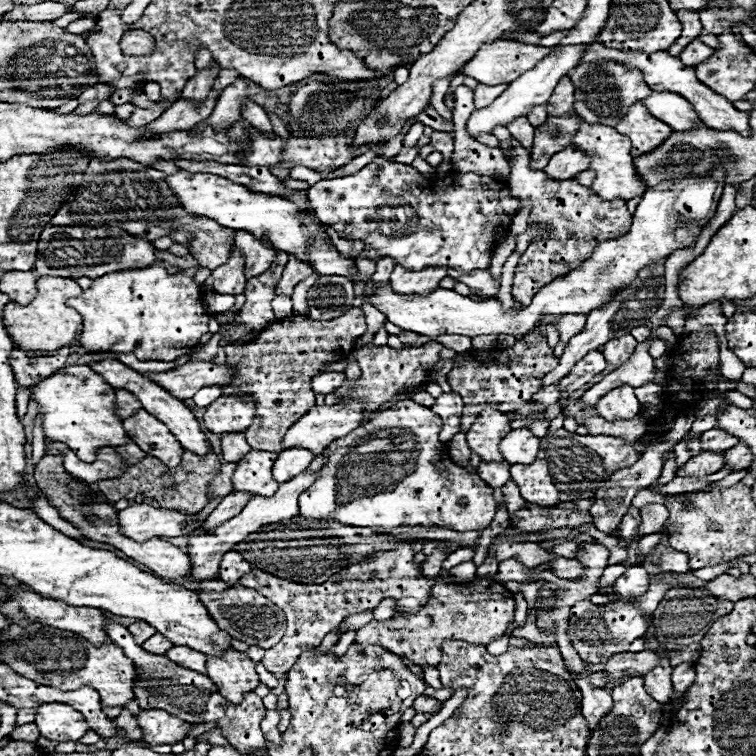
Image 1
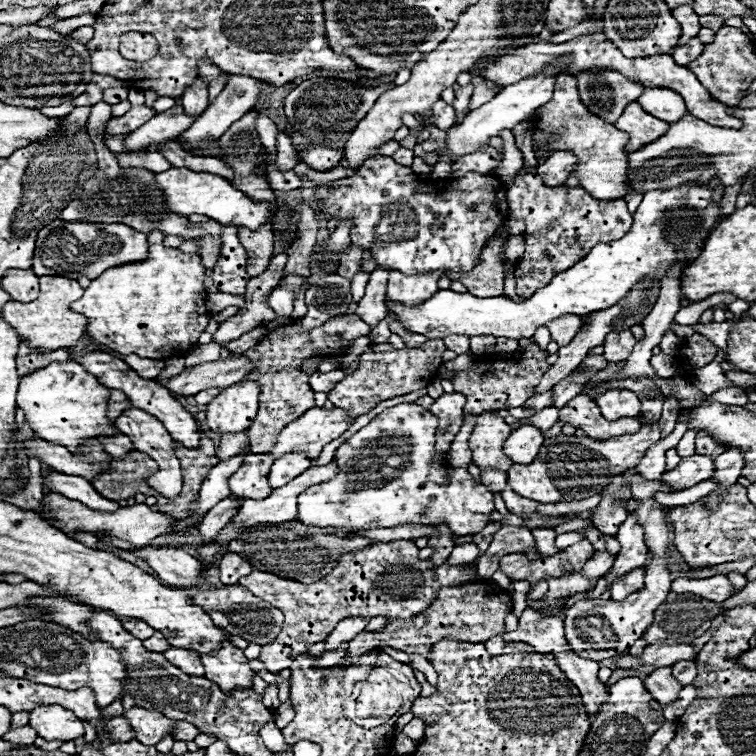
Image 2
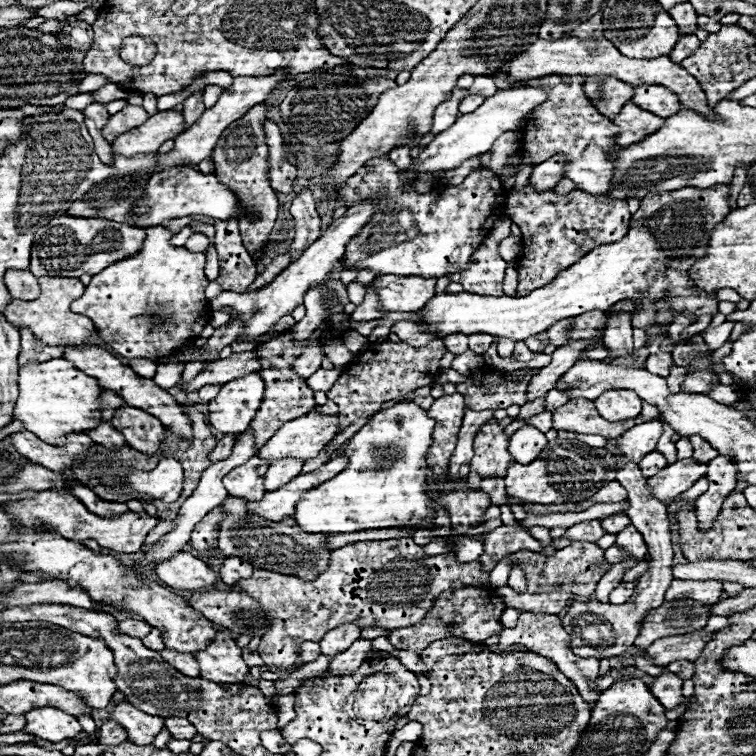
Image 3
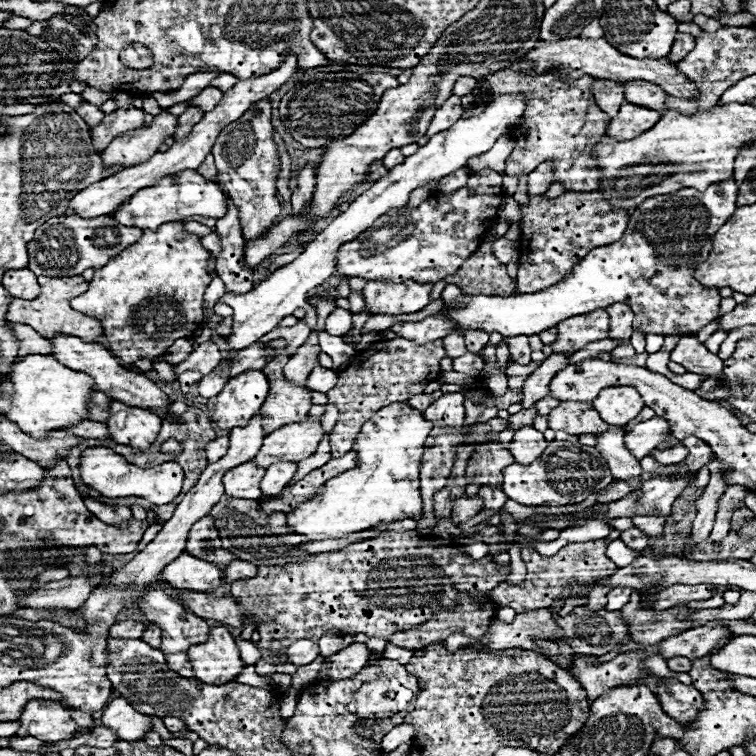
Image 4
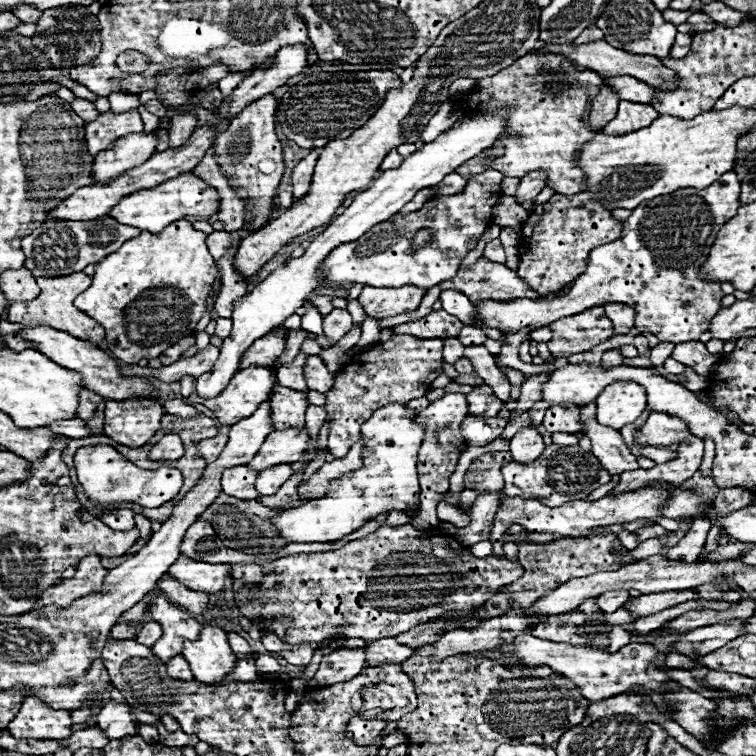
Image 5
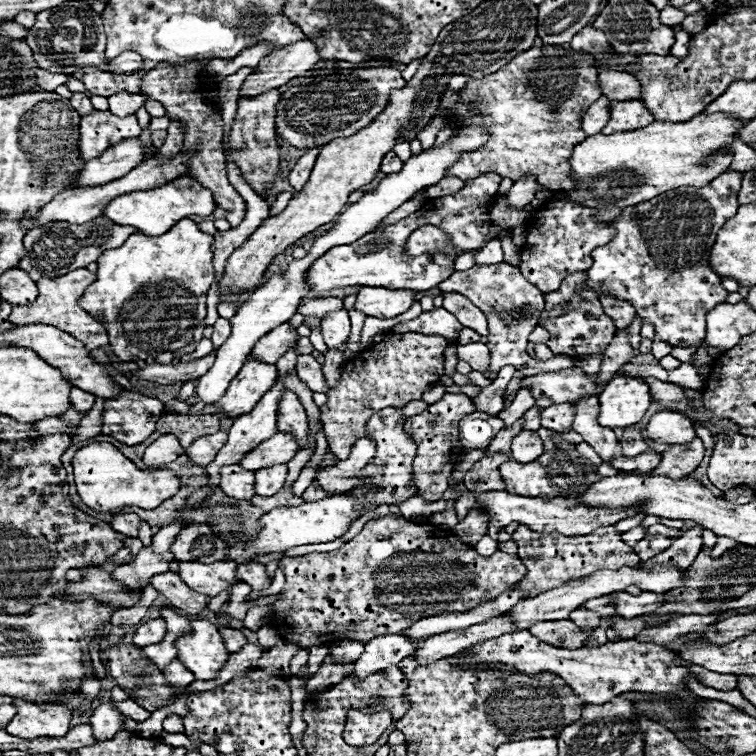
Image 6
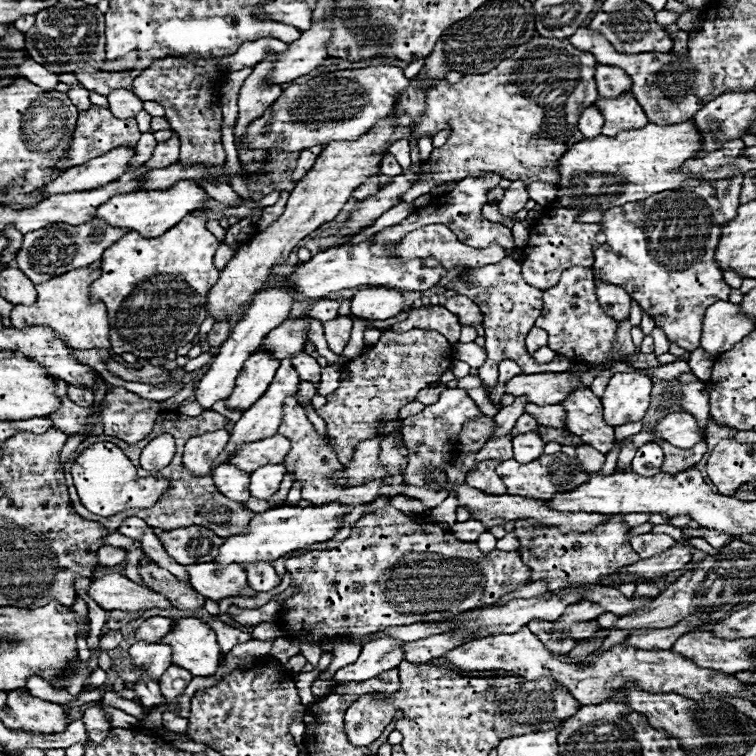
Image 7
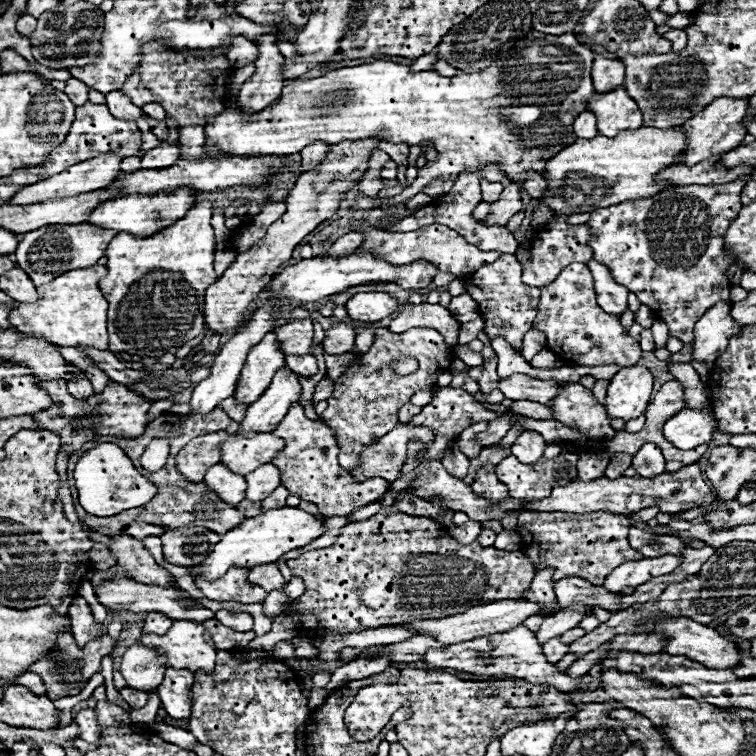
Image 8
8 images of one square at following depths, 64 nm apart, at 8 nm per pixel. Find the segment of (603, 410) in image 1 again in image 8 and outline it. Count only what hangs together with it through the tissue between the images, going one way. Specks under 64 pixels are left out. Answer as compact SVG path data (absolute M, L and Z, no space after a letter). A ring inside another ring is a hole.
M644 366L622 368L612 376L606 394L606 414L608 418L634 420L646 412L650 404L654 376Z

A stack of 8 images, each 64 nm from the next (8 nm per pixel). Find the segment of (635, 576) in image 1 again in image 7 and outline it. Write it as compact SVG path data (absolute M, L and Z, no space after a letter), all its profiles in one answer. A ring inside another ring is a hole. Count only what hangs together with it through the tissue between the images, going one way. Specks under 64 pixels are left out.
M584 600L582 604L574 604L574 606L566 612L566 616L562 616L562 620L556 620L554 624L556 624L556 628L568 628L568 626L572 626L572 624L576 624L576 622L584 622L584 620L598 618L598 616L604 614L604 612L608 612L608 610L604 610L602 606L598 606L598 604L590 602L590 600Z

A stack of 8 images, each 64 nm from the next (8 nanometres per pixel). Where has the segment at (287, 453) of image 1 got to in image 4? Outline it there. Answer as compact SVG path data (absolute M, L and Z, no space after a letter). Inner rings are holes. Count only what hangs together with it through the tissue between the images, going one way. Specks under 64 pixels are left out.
M276 462L266 468L266 474L260 482L260 490L270 496L274 492L280 492L296 474L298 464L296 462Z

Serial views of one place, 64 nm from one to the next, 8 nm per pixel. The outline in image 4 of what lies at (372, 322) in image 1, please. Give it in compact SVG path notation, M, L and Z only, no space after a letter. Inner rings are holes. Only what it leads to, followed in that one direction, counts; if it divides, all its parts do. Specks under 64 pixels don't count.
M364 308L362 312L358 312L358 314L354 314L354 316L352 316L352 336L360 334L360 330L362 330L364 322L366 322L370 316L372 316L372 312L370 312L368 308Z

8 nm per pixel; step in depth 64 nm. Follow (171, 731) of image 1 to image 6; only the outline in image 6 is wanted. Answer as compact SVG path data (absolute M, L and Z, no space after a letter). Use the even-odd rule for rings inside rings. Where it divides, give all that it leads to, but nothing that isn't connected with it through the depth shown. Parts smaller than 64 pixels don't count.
M104 702L92 712L90 726L98 740L112 740L118 732L124 730L124 720L126 716L116 706Z

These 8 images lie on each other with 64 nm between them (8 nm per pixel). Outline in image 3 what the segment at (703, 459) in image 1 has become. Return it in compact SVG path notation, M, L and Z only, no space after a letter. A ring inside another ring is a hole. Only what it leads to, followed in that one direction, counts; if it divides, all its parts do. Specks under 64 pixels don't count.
M684 458L684 460L678 460L676 464L666 466L660 474L650 478L650 486L654 490L654 496L662 504L670 506L678 494L688 490L696 480L700 480L706 474L708 474L706 462L698 462L694 458Z

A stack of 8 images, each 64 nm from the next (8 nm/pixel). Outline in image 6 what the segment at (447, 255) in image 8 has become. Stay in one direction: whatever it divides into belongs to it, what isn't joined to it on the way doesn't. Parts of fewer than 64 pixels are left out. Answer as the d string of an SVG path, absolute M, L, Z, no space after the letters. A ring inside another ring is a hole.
M422 226L416 232L410 234L406 242L406 252L410 256L420 256L422 252L452 252L452 246L448 244L448 236L436 228L436 226ZM492 240L480 252L476 252L476 262L478 264L498 264L498 262L504 262L500 240Z

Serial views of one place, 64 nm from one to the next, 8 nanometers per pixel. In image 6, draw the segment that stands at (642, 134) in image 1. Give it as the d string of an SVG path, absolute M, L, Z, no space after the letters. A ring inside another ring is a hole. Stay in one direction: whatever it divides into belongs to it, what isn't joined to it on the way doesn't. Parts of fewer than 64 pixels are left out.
M618 100L612 104L612 118L604 126L604 134L616 134L616 132L628 132L638 130L642 126L648 126L654 116L644 106L642 100Z

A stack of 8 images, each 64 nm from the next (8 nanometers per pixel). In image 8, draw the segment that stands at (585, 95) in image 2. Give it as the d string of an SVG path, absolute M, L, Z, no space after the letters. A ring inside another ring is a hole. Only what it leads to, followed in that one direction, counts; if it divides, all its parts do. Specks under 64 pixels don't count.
M584 110L574 122L574 132L578 138L594 138L594 136L598 136L596 126L598 126L596 116L590 110Z

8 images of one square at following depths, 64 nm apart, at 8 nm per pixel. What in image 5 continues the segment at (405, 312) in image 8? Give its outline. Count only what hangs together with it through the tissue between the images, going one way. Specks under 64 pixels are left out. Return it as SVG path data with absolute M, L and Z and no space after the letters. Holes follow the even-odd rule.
M438 310L438 312L428 314L422 320L394 326L394 334L408 334L408 336L416 336L420 340L424 340L424 338L448 338L448 336L458 336L462 326L464 324L456 316L452 316L444 310Z

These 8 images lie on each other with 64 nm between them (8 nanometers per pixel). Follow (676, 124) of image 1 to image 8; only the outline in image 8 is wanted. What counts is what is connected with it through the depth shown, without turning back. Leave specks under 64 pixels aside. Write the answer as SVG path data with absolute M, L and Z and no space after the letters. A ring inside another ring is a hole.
M596 56L592 66L592 80L596 92L612 92L614 88L622 88L624 86L622 62Z

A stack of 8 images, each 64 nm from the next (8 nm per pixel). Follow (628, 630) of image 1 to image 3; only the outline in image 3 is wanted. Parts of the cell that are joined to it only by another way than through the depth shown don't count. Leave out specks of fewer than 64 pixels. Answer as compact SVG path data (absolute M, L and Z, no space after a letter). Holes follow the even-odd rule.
M620 462L616 464L616 480L628 490L628 500L630 500L630 508L628 508L628 516L632 520L632 524L638 528L638 532L642 532L648 552L650 552L650 566L648 572L642 574L640 584L636 586L634 594L630 596L630 600L626 604L610 604L610 602L598 602L598 600L590 600L590 602L574 602L568 610L568 614L564 616L564 630L570 634L572 638L572 646L574 652L582 658L600 658L600 646L622 646L624 652L634 646L636 636L640 634L642 622L648 616L648 612L652 608L658 608L664 602L664 594L672 582L672 544L670 544L670 520L666 514L664 504L660 504L654 496L652 496L652 488L648 486L648 478L642 476L640 468L632 462Z

